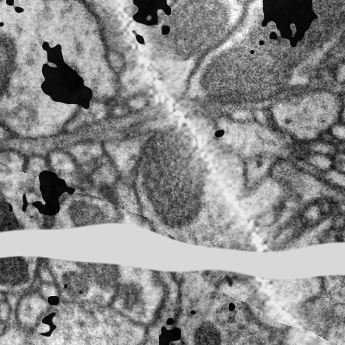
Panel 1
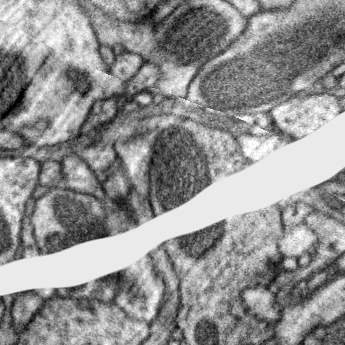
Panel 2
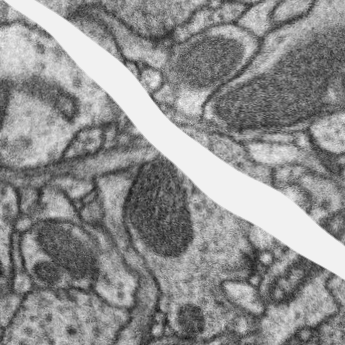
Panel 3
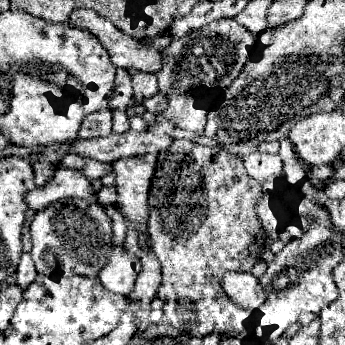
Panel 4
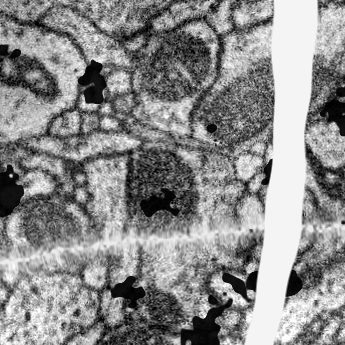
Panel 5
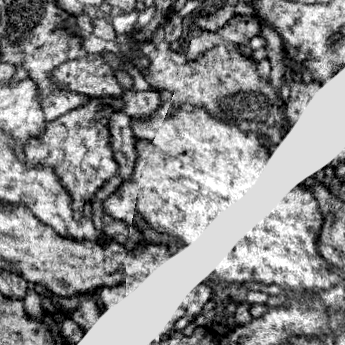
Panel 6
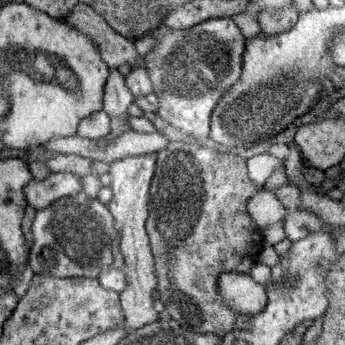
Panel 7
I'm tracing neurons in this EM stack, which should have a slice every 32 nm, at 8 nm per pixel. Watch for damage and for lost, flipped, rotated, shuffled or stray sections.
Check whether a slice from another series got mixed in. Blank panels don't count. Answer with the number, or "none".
6

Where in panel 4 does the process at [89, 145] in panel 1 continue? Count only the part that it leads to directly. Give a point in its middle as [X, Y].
[93, 170]

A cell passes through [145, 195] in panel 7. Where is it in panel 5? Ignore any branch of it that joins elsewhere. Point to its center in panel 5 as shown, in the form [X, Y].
[106, 175]

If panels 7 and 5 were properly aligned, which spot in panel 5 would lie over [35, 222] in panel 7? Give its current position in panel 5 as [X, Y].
[8, 224]

